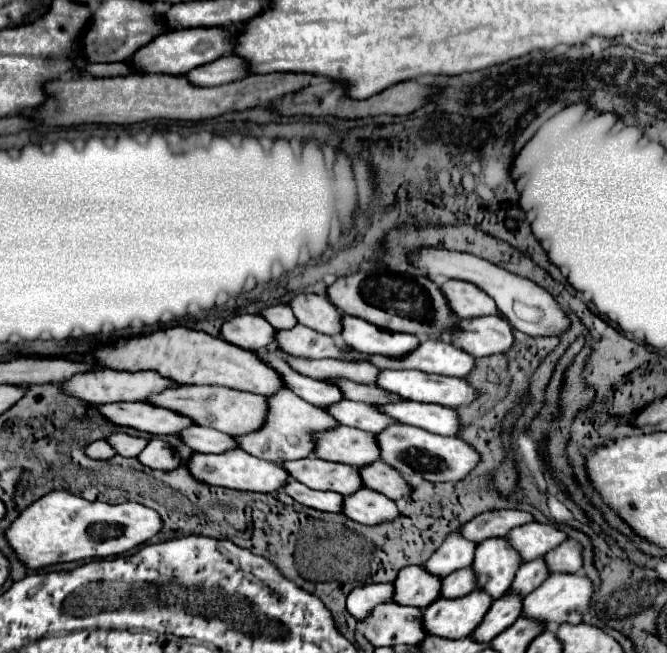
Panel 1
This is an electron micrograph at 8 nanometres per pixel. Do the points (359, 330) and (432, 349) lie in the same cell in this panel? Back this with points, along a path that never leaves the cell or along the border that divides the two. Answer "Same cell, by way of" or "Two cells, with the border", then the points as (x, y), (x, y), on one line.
Two cells, with the border (354, 351), (362, 352), (367, 356), (379, 355), (386, 357), (405, 357), (408, 356), (408, 353), (414, 352), (419, 347), (421, 338)

